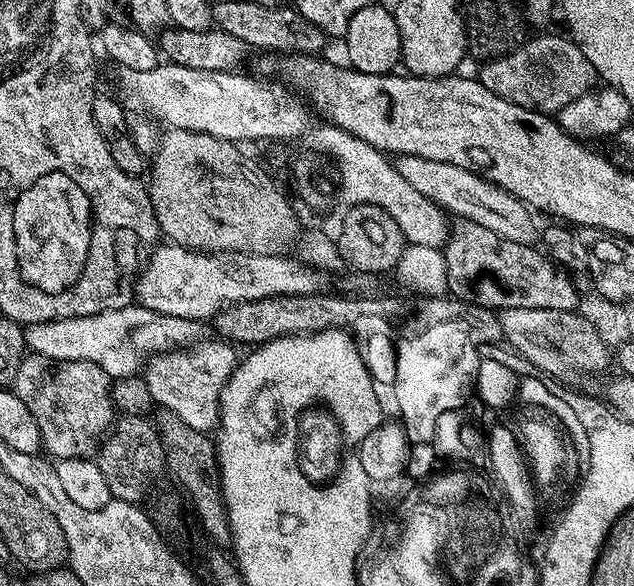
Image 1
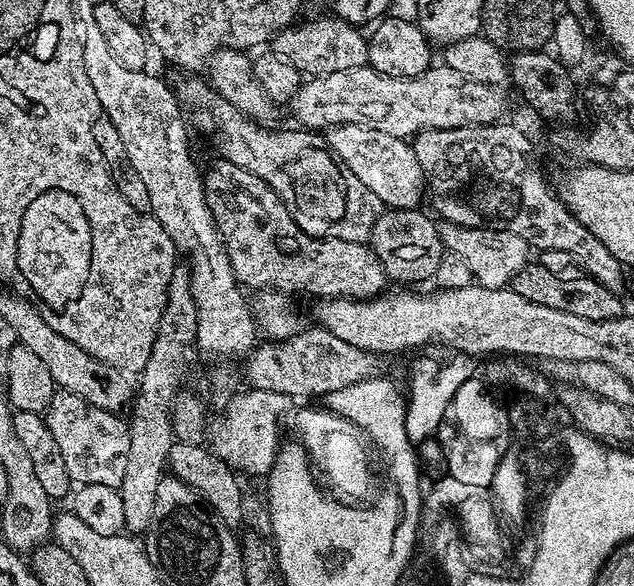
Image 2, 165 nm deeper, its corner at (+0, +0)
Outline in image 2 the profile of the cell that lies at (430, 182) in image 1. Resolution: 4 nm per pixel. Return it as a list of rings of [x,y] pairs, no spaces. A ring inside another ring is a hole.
[[[334,124],[325,131],[324,137],[328,143],[328,149],[335,154],[341,165],[348,168],[354,174],[354,178],[362,182],[362,186],[369,188],[379,198],[381,205],[389,209],[415,209],[420,204],[419,200],[425,199],[424,171],[422,166],[418,166],[412,145],[407,139],[382,134],[382,130],[374,130],[369,124]]]

